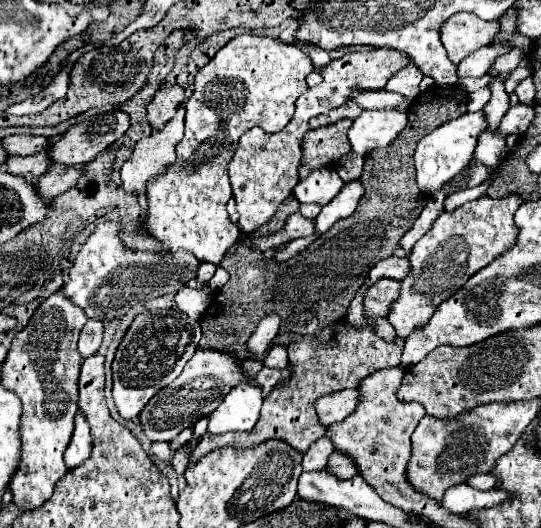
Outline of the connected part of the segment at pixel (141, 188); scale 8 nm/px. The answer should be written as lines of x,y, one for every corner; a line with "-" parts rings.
181,106
177,110
177,114
173,116
173,120
161,130
161,132
153,132
151,136
143,138
137,142
131,158
123,164
121,168
121,180
123,180
123,188
125,192
133,194
133,196
139,196
139,194
145,194
147,192
147,182
151,178
157,178
161,176
177,158
175,158
175,146
181,142
183,138
183,118
185,118
185,106

